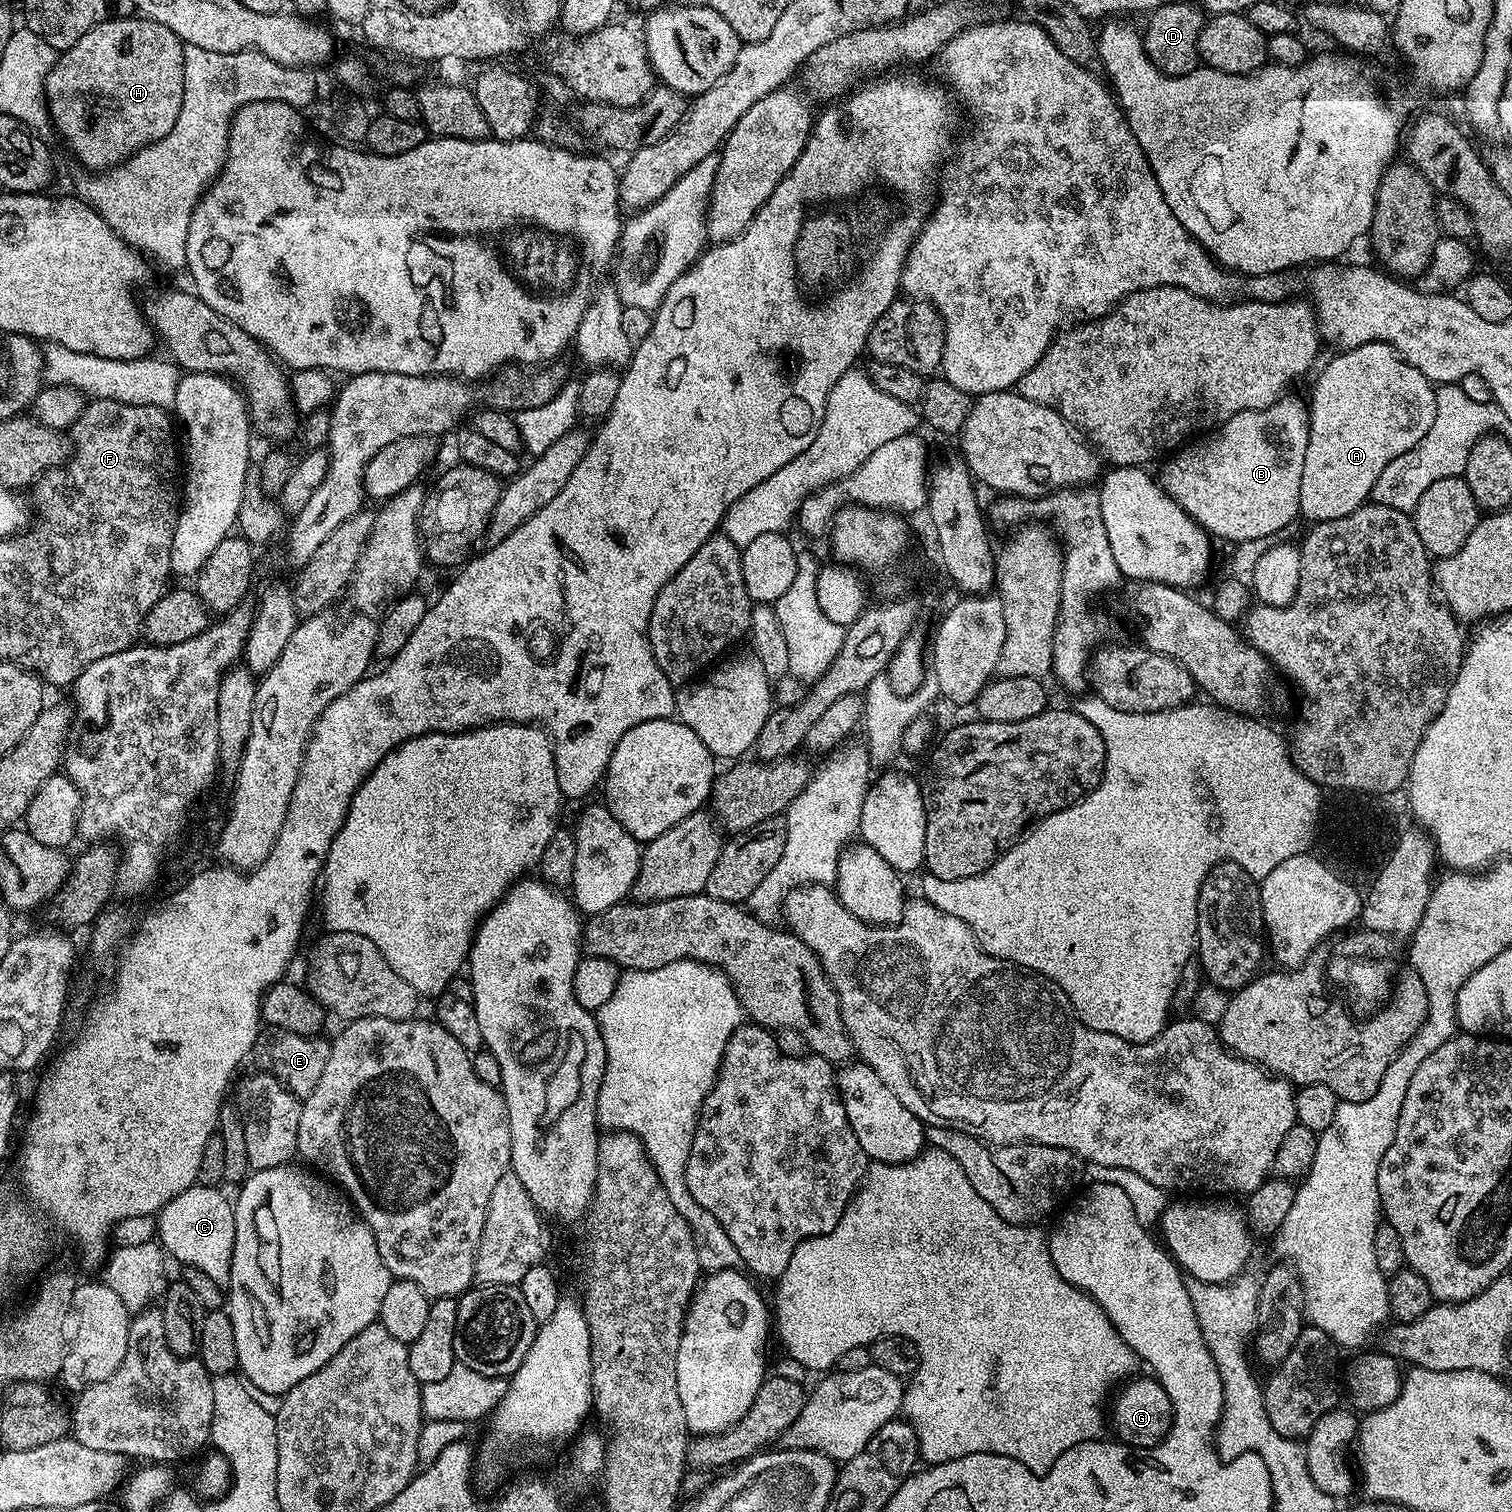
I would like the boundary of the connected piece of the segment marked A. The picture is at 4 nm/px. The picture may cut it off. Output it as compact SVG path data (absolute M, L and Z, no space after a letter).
M1364 343L1338 353L1319 374L1309 399L1309 430L1299 494L1300 513L1311 523L1345 517L1365 503L1382 470L1426 436L1437 414L1436 388L1417 367L1401 359L1392 345Z

